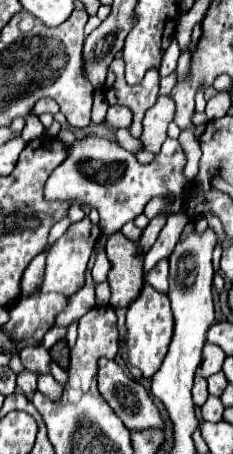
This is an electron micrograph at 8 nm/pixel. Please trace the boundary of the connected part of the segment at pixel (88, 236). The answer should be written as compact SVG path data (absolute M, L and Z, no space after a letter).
M83 218L81 222L75 222L67 228L67 232L47 250L47 270L45 270L45 278L40 286L43 293L56 292L65 294L70 297L78 290L83 288L85 284L85 268L87 268L87 260L91 256L91 250L99 238L99 228L91 224L89 218Z

